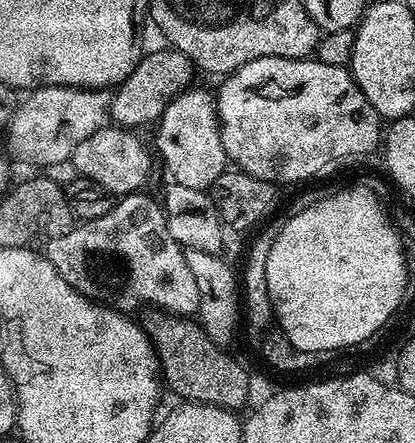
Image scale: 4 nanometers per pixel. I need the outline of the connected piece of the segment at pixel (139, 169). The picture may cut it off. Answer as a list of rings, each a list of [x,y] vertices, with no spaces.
[[[107,123],[95,135],[87,135],[79,147],[75,147],[71,165],[78,169],[84,180],[95,183],[114,195],[140,193],[149,181],[149,172],[153,161],[149,158],[149,149],[137,138],[134,130],[124,128],[116,123]]]

